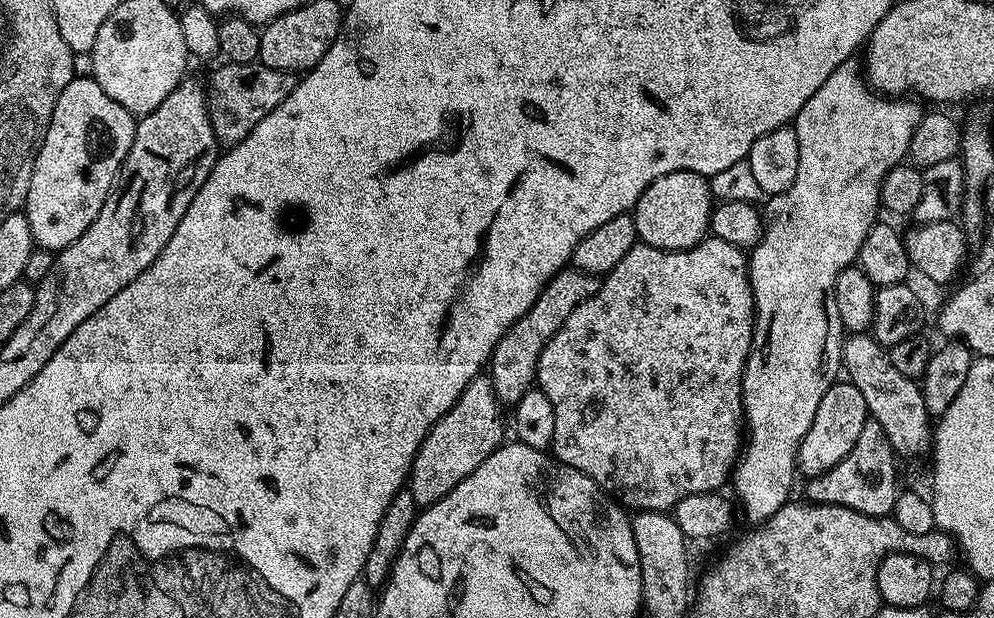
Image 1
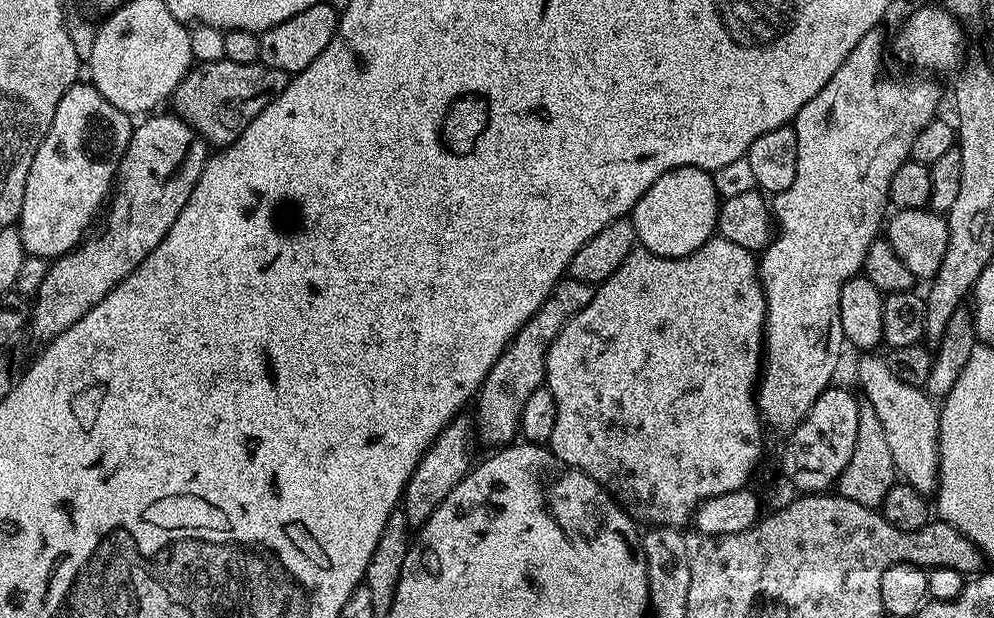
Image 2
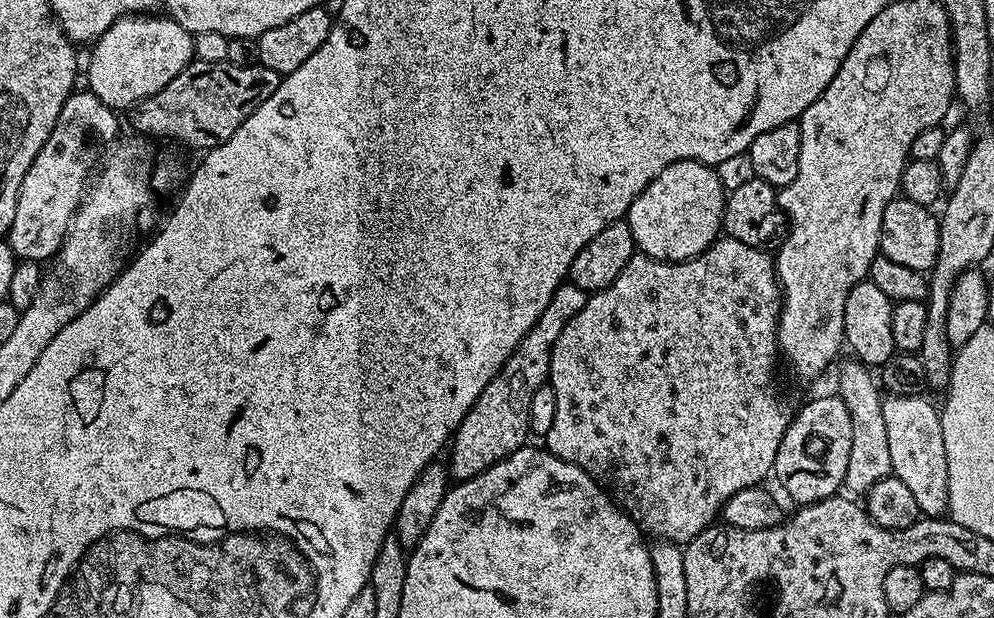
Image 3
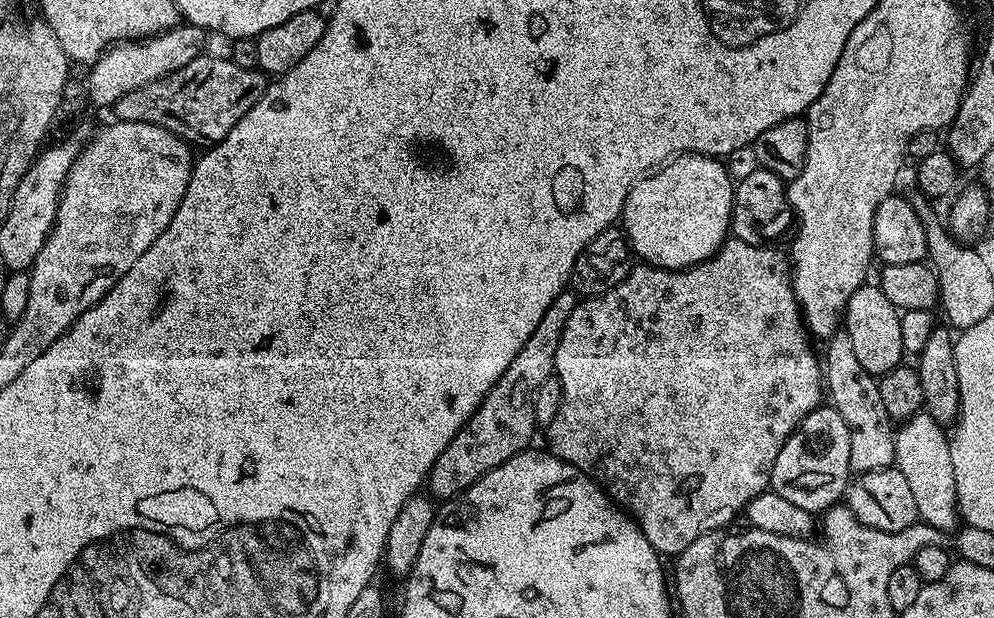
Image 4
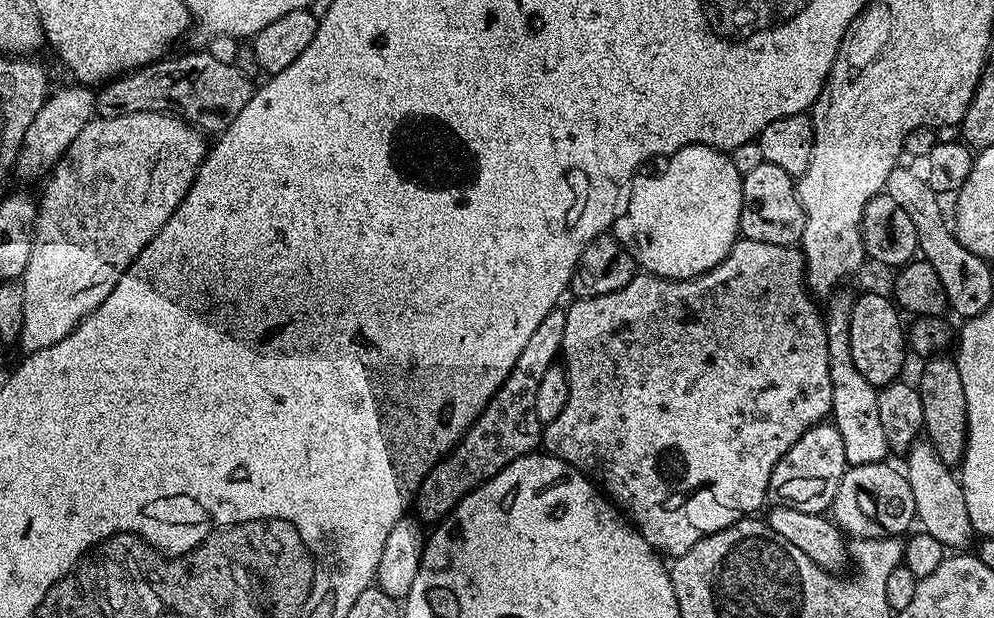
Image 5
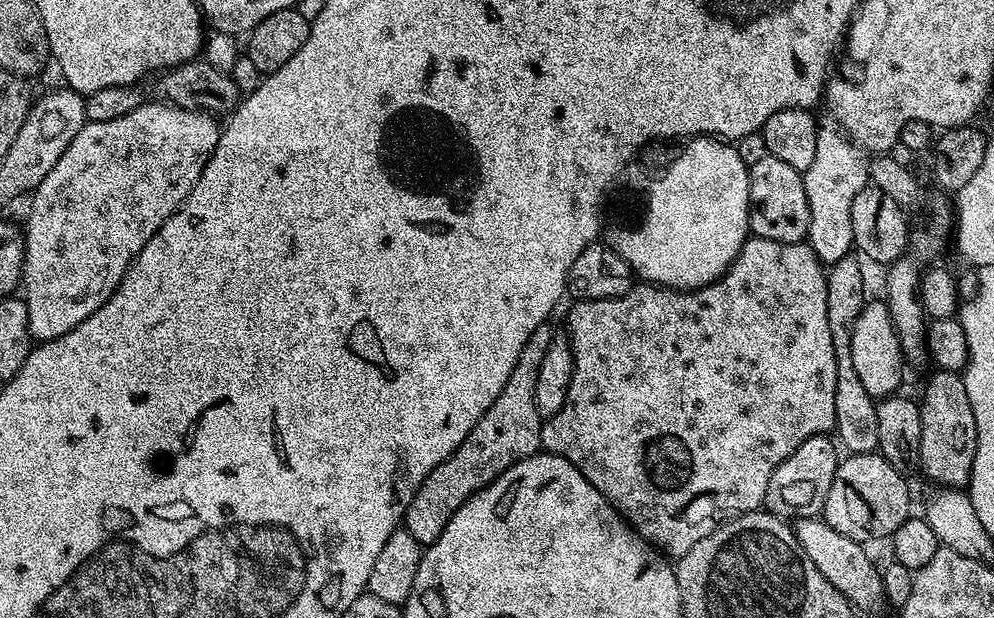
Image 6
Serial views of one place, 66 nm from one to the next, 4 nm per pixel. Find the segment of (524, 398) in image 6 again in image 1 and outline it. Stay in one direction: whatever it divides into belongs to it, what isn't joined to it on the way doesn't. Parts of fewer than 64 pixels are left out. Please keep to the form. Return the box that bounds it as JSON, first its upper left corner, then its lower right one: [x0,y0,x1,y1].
[490,266,600,406]

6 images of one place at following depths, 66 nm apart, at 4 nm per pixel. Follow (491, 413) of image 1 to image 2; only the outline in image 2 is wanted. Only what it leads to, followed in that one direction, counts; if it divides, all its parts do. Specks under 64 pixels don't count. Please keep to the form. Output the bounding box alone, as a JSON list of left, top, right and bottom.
[402,414,474,526]

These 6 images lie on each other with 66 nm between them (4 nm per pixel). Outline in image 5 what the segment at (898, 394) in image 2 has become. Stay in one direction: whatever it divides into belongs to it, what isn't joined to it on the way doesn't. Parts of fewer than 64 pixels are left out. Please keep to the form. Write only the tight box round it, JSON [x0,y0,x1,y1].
[906,442,974,549]

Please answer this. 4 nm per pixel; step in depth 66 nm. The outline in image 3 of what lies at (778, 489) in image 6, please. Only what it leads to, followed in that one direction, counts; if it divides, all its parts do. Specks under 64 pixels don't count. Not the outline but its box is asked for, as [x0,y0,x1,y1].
[774,395,852,505]

